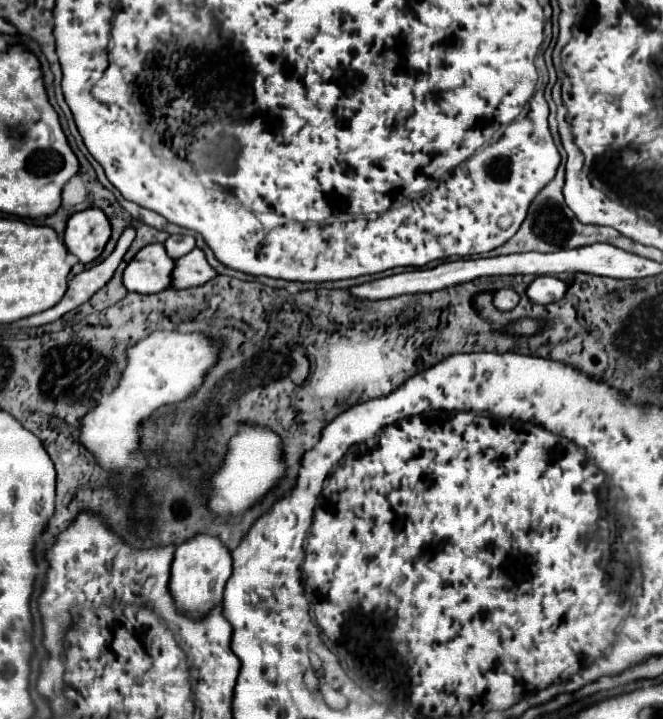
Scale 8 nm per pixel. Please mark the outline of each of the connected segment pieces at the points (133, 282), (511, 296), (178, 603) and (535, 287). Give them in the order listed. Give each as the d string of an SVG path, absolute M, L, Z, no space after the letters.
M149 244L123 270L123 284L129 292L155 294L171 286L171 270L173 260L167 256L163 244Z
M505 288L505 290L497 290L493 294L493 306L497 310L511 310L511 308L517 306L517 302L519 302L519 296L517 296L515 290Z
M195 536L195 540L177 546L171 562L169 592L179 614L193 620L205 618L215 606L223 602L223 590L231 576L231 554L213 536Z
M539 276L527 288L527 296L533 304L551 304L561 300L563 294L565 294L565 282L553 276Z

